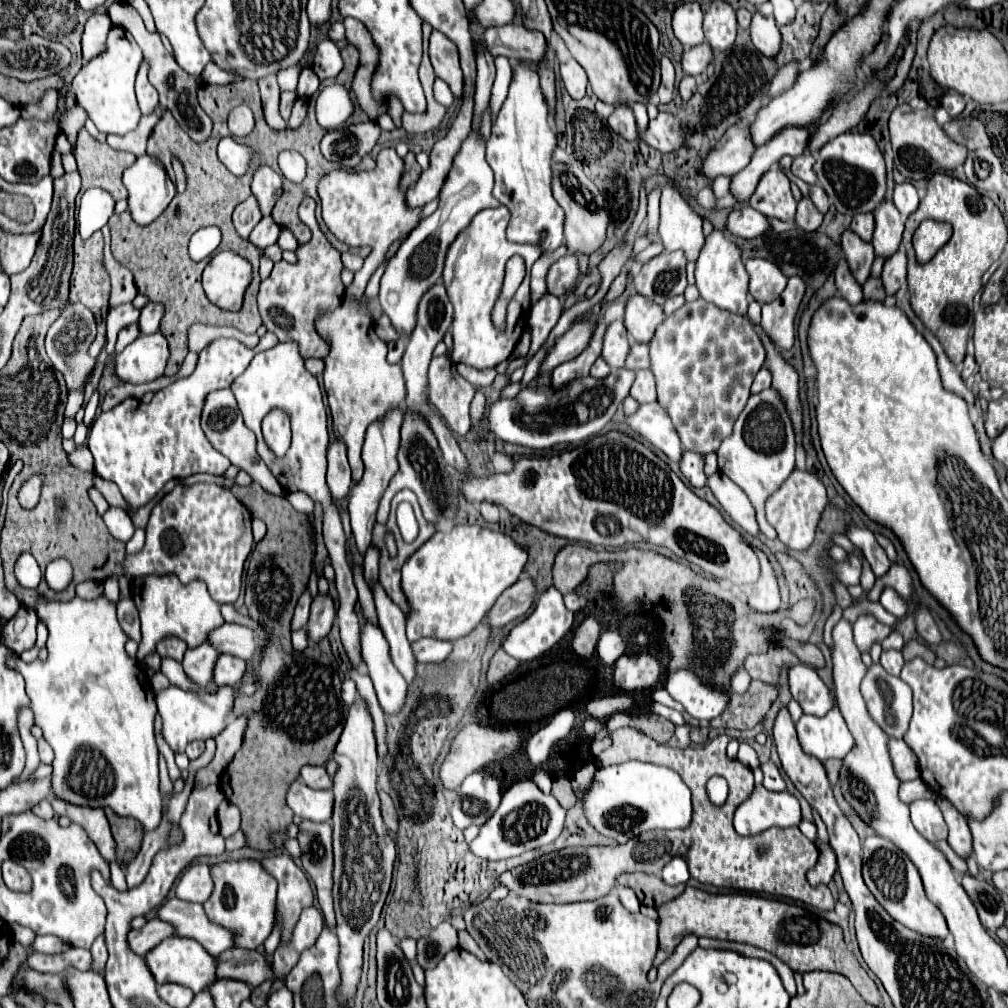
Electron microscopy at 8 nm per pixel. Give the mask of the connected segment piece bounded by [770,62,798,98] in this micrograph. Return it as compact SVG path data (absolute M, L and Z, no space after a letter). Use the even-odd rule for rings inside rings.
M788 62L788 64L784 64L784 66L776 72L776 76L774 76L774 80L772 80L770 98L778 96L778 94L784 92L786 88L790 88L790 86L794 84L794 80L796 80L796 74L798 74L798 62Z

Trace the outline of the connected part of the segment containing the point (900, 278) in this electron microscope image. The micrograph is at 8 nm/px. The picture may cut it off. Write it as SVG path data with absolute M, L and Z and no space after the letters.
M902 246L890 258L884 260L882 282L884 282L888 296L894 296L894 292L900 286L906 286L906 254Z

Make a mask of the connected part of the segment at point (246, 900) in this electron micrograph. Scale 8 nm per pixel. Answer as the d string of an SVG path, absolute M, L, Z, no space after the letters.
M246 858L214 864L210 866L210 876L214 880L214 890L210 898L202 904L206 916L210 918L210 922L234 934L236 948L258 948L268 938L274 924L274 878L266 876L266 872L262 872L262 866L256 860Z

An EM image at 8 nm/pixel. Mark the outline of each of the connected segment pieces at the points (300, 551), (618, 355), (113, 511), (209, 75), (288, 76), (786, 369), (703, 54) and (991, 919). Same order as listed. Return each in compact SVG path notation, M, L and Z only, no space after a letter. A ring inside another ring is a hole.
M260 484L250 486L232 486L236 498L252 512L252 516L264 520L268 526L266 536L256 544L254 552L248 560L248 574L246 574L246 608L250 618L256 620L266 632L268 640L266 646L260 648L260 664L254 670L254 684L256 692L252 696L240 694L234 702L236 716L250 716L248 726L244 732L244 742L230 766L224 770L220 778L220 788L226 794L228 802L236 804L242 812L242 832L248 838L248 846L258 852L272 852L274 846L268 840L270 832L286 832L286 824L292 822L294 812L286 806L286 784L298 778L298 772L304 764L322 766L330 754L334 752L334 744L342 734L342 724L346 722L346 704L340 698L340 684L344 680L344 672L338 668L336 658L330 650L328 638L322 638L316 644L310 644L304 652L296 652L290 644L290 622L294 614L294 606L300 594L308 586L308 578L312 572L312 550L310 548L310 534L306 530L306 516L296 514L290 508L290 502L278 496L272 496L262 490Z
M612 320L604 334L602 358L612 370L616 370L624 366L628 350L630 350L630 342L626 336L626 328L622 328L622 320Z
M110 508L102 516L102 519L108 528L108 532L120 542L128 542L130 536L134 534L134 524L122 508Z
M208 62L208 66L202 70L200 78L208 84L228 84L228 82L236 80L236 76L230 76L228 72L222 72L214 62Z
M296 64L296 66L288 68L288 70L278 72L278 84L280 84L280 90L296 90L300 70L302 70L302 66Z
M760 332L760 338L762 338L764 348L766 348L768 368L770 368L772 376L774 376L774 380L772 380L772 388L776 388L776 390L780 392L780 396L782 396L782 400L784 400L788 412L790 412L790 418L794 420L794 430L798 432L798 436L802 436L802 410L800 410L800 398L798 398L798 374L796 374L796 370L794 370L794 368L780 356L780 352L774 348L774 344L770 344L770 340L766 340L766 336L762 336L762 332Z
M702 42L702 44L698 44L698 46L690 48L690 50L684 50L680 62L682 62L684 74L698 76L698 74L702 74L706 70L710 60L712 60L712 48L706 42Z
M966 874L962 878L962 886L968 892L970 900L974 902L978 916L980 916L980 922L986 930L994 932L1000 926L1004 926L1006 910L1002 906L1000 892L994 886L990 886L984 878L972 878L970 874Z

